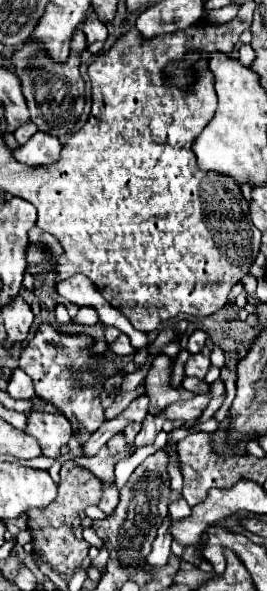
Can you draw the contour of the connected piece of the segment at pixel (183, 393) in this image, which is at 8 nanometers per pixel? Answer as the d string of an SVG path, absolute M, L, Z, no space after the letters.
M157 355L147 377L145 377L145 395L149 397L149 413L159 415L167 405L191 399L193 393L187 389L171 389L169 387L169 375L171 375L171 357Z

